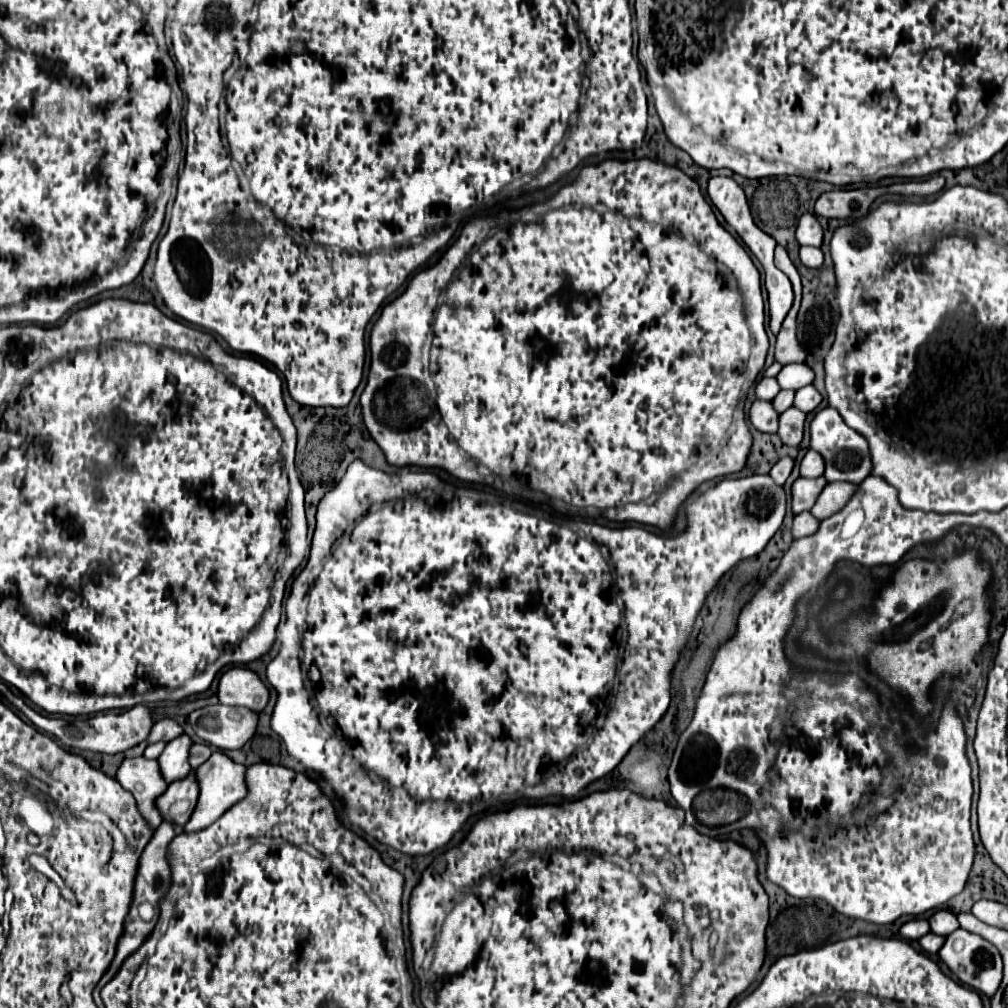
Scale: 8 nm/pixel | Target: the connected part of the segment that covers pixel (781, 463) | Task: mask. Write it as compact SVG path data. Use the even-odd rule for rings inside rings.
M791 457L779 459L779 461L773 465L773 469L771 469L769 475L773 477L773 481L777 481L777 485L785 485L787 477L789 477L791 471L793 471L793 465L795 465L795 461L793 461Z

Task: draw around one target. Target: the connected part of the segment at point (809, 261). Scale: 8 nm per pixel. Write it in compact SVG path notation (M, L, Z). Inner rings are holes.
M801 247L801 261L805 267L821 267L823 253L817 247Z

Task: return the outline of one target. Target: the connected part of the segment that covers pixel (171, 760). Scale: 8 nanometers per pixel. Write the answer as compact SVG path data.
M179 735L177 739L167 743L165 751L159 757L161 773L163 773L167 783L173 783L179 777L185 777L191 773L191 765L189 765L191 745L193 745L193 741L189 735Z

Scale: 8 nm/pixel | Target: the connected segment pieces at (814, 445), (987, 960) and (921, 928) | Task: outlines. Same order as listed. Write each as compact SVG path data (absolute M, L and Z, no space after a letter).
M825 407L815 415L811 421L811 449L819 451L825 459L825 477L827 481L849 481L849 483L861 483L865 477L871 475L873 463L867 439L857 433L855 429L847 427L843 417L837 409Z
M957 929L953 931L945 945L941 947L939 951L939 957L945 961L945 965L965 983L969 985L971 989L979 991L979 993L985 993L989 997L995 995L995 991L999 989L1001 985L1001 979L1003 979L1003 961L1001 961L1001 955L997 953L997 947L993 943L989 943L987 939L975 935L975 933L969 933L965 929Z
M913 919L901 927L901 937L905 937L905 939L921 939L927 933L929 933L927 919Z

